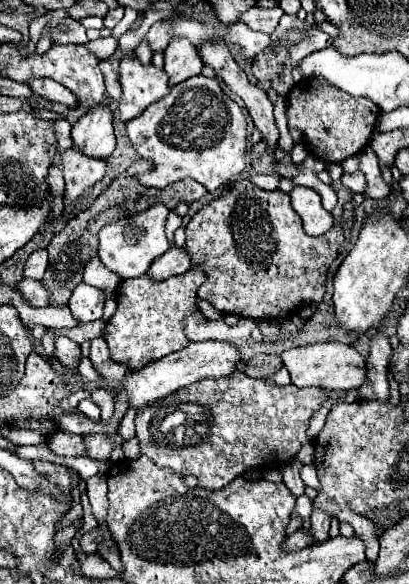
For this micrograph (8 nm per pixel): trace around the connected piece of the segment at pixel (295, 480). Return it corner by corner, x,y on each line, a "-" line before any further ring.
293,459
289,465
283,467
283,483
287,485
287,489
289,489
295,497
303,495
303,491
305,491
305,485
303,485
303,481
301,481
301,477
299,477
299,469
301,469
301,463
299,463
297,459

